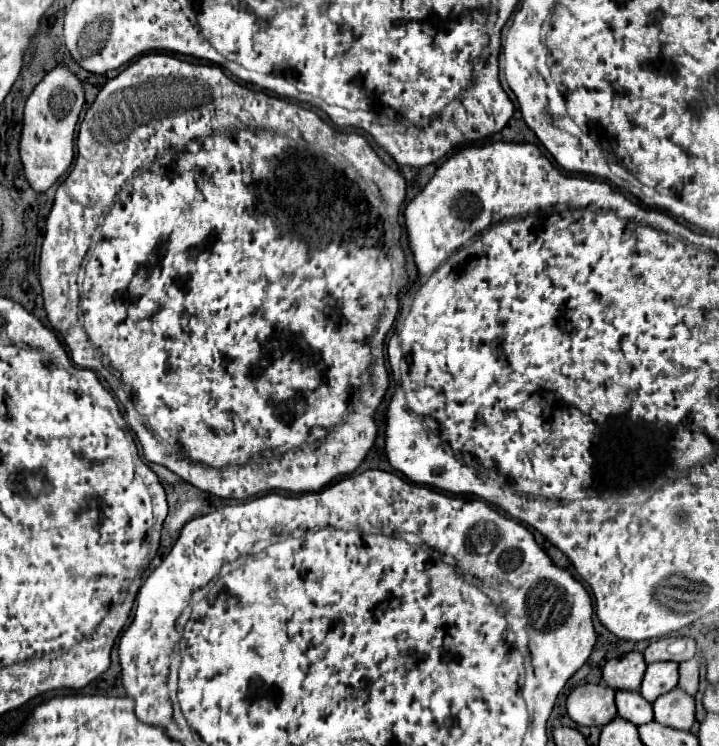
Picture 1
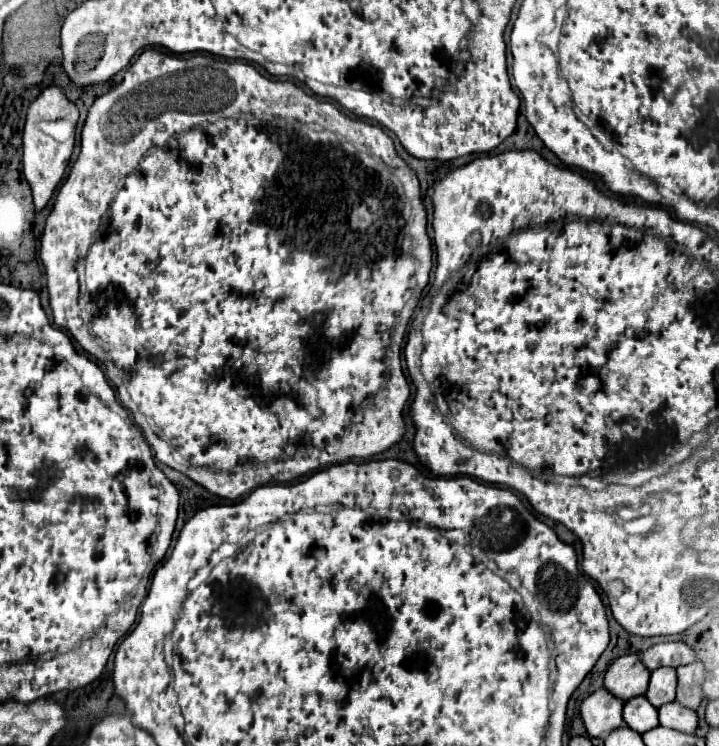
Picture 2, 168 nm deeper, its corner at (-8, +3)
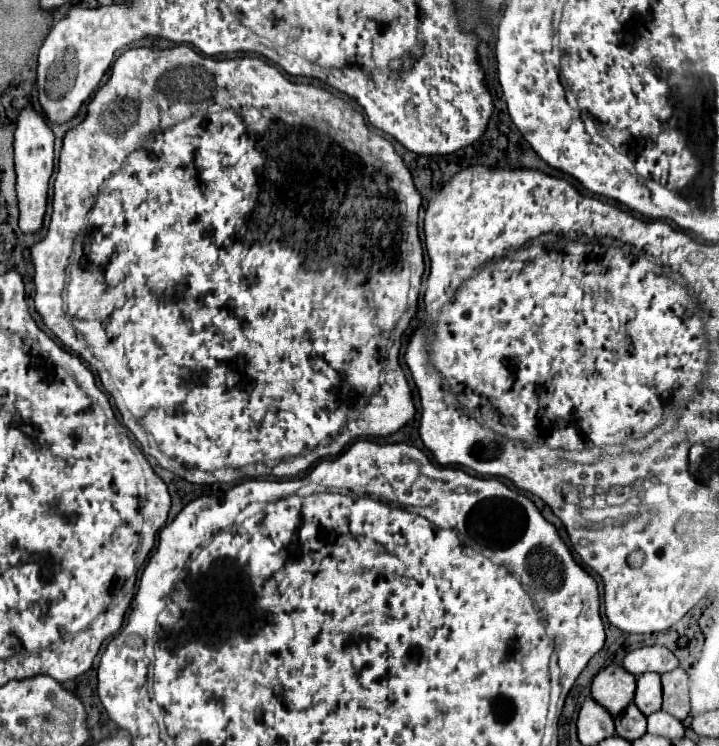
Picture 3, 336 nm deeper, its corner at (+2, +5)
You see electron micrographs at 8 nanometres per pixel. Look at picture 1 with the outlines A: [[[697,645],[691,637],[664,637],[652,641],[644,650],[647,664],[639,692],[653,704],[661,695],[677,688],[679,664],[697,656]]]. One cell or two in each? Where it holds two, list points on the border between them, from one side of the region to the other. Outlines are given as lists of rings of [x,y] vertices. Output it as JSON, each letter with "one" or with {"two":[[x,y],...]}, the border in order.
{"A":{"two":[[647,664],[657,661],[674,661],[678,664]]}}

